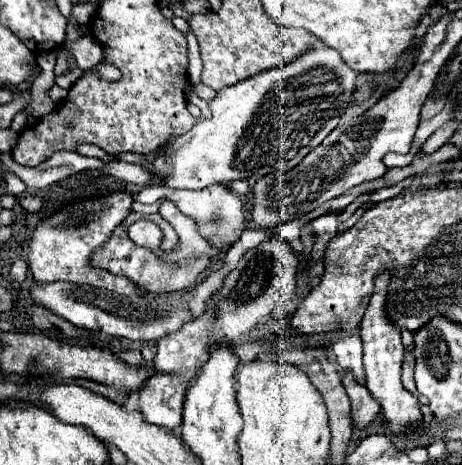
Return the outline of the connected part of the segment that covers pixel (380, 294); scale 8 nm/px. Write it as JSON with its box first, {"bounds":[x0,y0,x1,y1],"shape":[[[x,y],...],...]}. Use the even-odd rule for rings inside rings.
{"bounds":[360,272,422,434],"shape":[[[382,272],[376,278],[376,288],[372,294],[372,300],[368,304],[368,310],[364,314],[364,320],[360,324],[360,336],[364,346],[364,368],[366,368],[366,388],[370,390],[372,398],[382,406],[384,420],[388,422],[388,428],[394,434],[408,434],[414,426],[422,424],[422,414],[418,400],[404,390],[400,382],[402,374],[402,360],[404,360],[404,344],[400,340],[400,332],[392,322],[388,322],[384,314],[384,302],[386,302],[386,288],[390,282],[390,274]]]}

